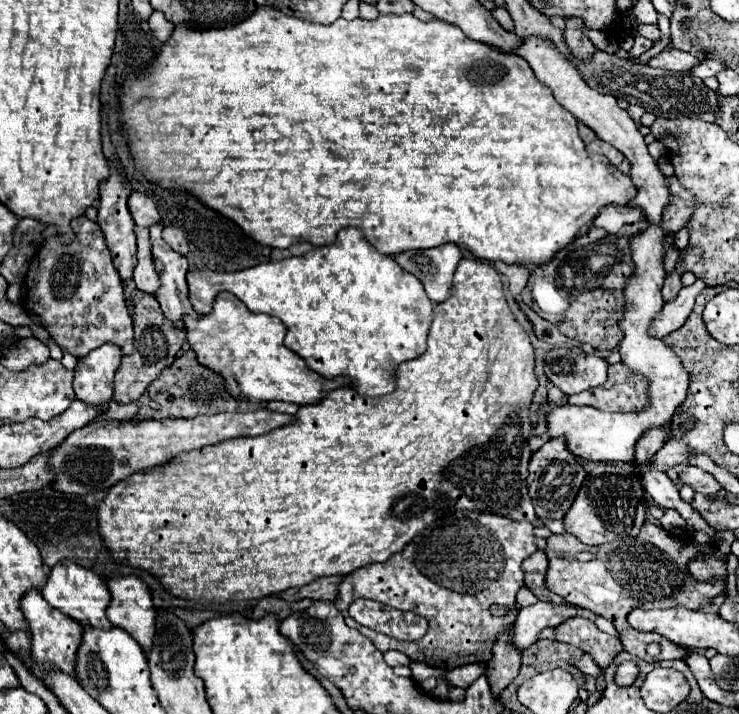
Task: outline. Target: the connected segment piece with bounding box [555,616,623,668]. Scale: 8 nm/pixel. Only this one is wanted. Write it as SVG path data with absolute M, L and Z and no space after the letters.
M577 616L571 618L555 628L555 640L573 644L581 648L583 652L591 654L593 660L601 666L607 668L607 664L617 656L619 650L623 650L623 644L619 638L613 638L605 632L601 632L593 622Z

